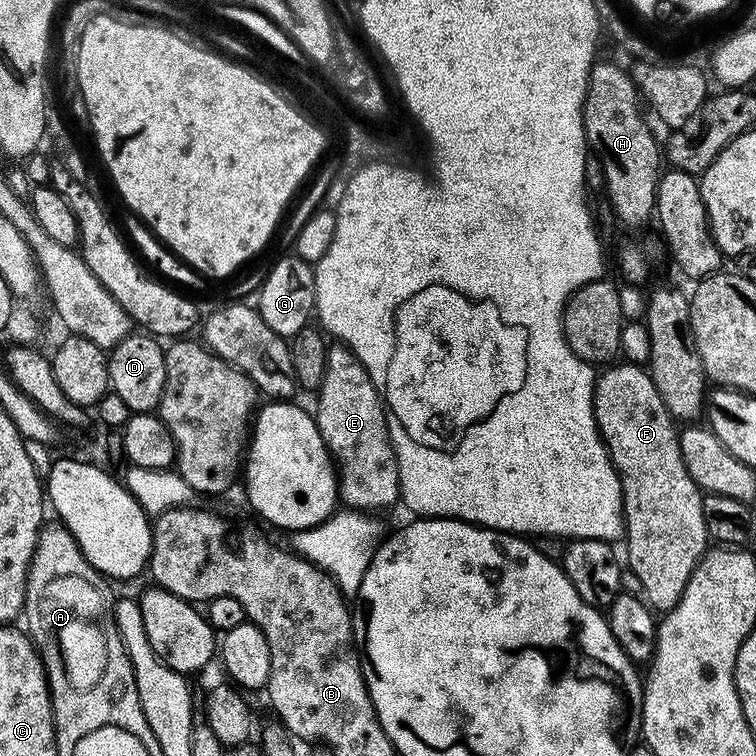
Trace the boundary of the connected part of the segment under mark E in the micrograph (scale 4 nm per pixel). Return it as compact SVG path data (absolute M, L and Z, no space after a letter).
M336 342L328 348L325 376L318 389L320 397L314 407L314 419L322 434L322 442L328 447L333 461L338 465L338 496L352 510L376 510L388 508L400 500L400 479L394 445L388 433L388 413L366 366L343 344Z

